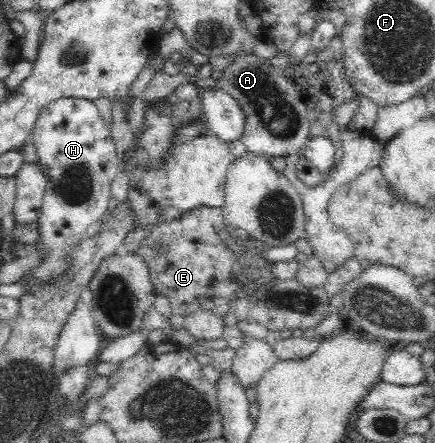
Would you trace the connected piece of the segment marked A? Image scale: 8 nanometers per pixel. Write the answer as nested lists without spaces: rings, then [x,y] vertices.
[[[251,52],[229,61],[221,77],[212,77],[212,66],[209,63],[201,65],[195,72],[195,77],[213,78],[218,89],[226,91],[239,103],[245,116],[243,133],[239,139],[248,151],[268,157],[286,157],[303,149],[308,142],[311,122],[300,93],[285,72],[286,70],[273,66],[271,59]]]

